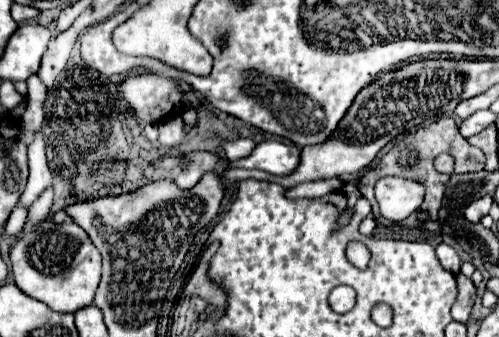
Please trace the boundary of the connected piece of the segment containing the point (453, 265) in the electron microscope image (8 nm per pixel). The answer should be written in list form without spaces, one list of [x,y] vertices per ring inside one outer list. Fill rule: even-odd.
[[[439,244],[438,248],[436,248],[436,254],[442,260],[444,268],[448,268],[452,274],[460,272],[460,258],[458,258],[458,254],[456,254],[456,250],[452,246]]]

